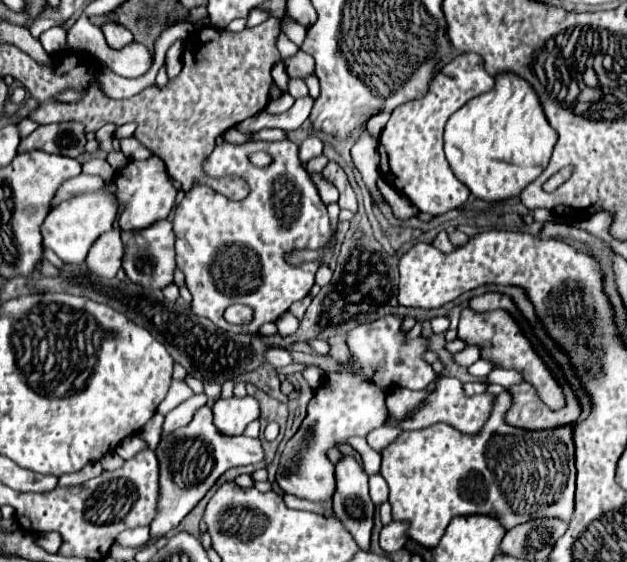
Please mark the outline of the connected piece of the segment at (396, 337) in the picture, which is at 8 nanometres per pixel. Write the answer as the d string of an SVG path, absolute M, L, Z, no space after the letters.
M387 315L373 323L357 325L345 333L351 359L345 363L347 371L327 373L323 385L315 391L307 405L307 417L299 431L287 441L277 483L285 493L309 499L313 503L327 503L335 491L335 467L327 457L327 451L347 443L349 437L367 437L369 431L385 425L387 407L385 399L393 387L423 389L437 375L433 367L423 359L429 351L429 337L409 339L409 333L401 329L403 315Z

